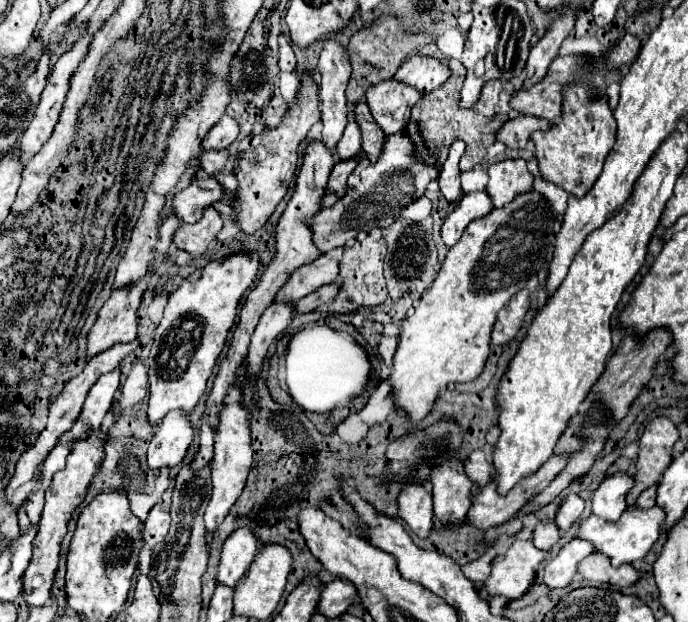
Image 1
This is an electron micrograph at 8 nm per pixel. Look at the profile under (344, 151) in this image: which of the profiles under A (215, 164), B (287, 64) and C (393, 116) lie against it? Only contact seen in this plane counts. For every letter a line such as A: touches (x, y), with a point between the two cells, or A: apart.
A: apart
B: apart
C: apart

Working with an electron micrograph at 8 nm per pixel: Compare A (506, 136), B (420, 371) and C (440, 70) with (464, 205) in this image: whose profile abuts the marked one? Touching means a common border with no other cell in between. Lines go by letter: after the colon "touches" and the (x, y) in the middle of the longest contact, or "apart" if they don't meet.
A: apart
B: touches (467, 226)
C: apart

